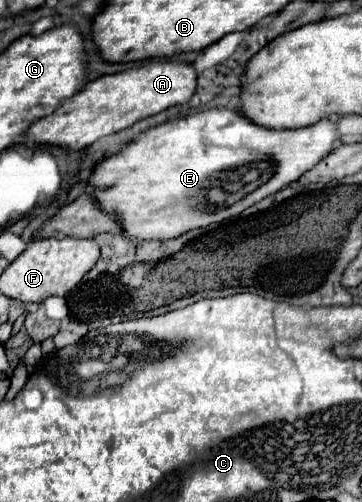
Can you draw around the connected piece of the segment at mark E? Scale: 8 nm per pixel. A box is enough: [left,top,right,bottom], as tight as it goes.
[88,108,338,240]

